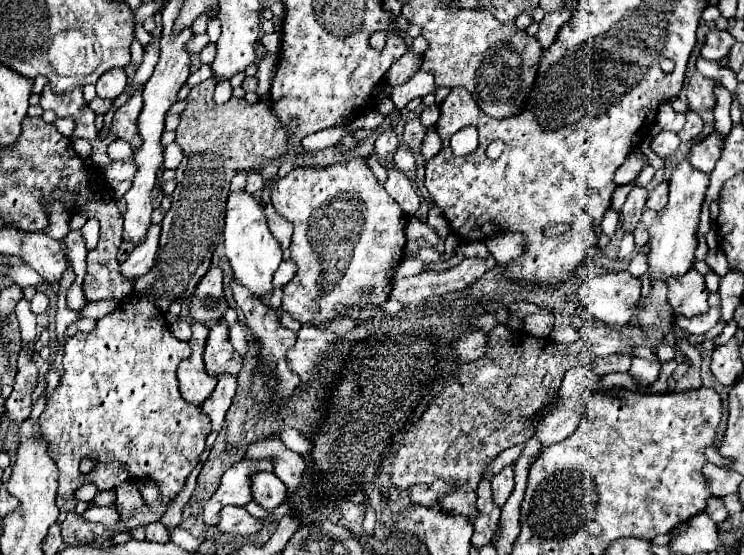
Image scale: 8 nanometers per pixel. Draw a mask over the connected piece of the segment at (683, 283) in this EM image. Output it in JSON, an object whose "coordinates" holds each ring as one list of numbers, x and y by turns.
{"coordinates":[[690,269,682,277,668,279,668,303,676,315,704,315,710,309,704,277,696,269]]}

